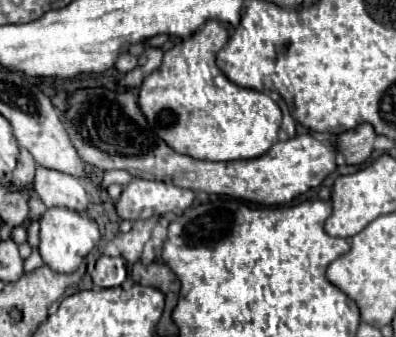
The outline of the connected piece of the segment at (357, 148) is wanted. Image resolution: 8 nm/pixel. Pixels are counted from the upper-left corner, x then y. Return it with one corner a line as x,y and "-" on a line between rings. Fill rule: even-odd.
361,123
351,131
345,131
337,139
337,151
341,159
347,165
359,165
369,159
373,153
373,143
375,143
377,133
373,131
373,125

